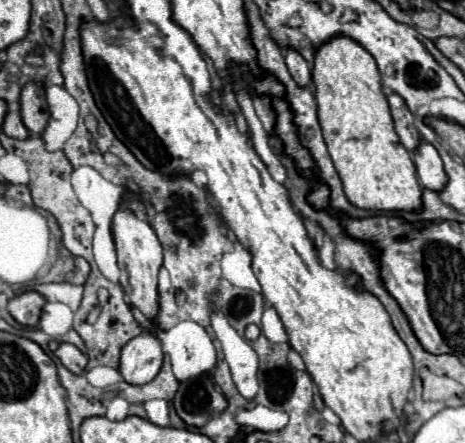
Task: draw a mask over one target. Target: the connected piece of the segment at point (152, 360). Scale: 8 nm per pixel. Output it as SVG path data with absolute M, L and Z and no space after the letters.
M154 334L132 338L120 352L120 374L128 384L150 382L162 366L160 342Z

